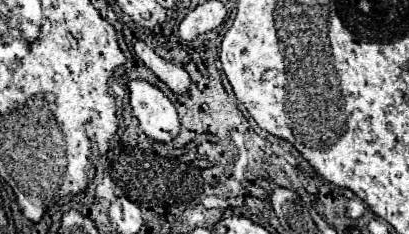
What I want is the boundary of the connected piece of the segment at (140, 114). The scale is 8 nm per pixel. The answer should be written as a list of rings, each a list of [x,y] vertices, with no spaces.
[[[147,81],[129,83],[133,115],[139,119],[143,133],[159,143],[169,143],[179,133],[179,119],[173,103]]]

